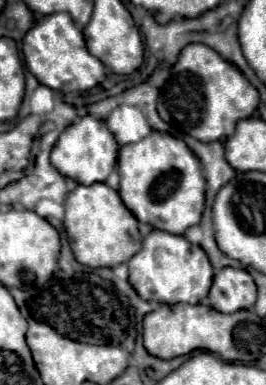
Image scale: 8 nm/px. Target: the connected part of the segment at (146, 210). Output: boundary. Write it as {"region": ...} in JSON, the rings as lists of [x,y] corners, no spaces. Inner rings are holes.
{"region":[[[153,130],[143,140],[121,146],[117,166],[121,200],[139,222],[169,234],[183,234],[189,226],[199,224],[205,206],[205,178],[201,174],[199,158],[181,138]]]}

